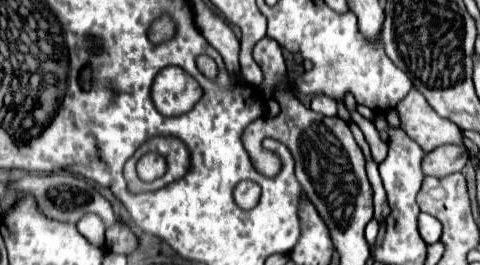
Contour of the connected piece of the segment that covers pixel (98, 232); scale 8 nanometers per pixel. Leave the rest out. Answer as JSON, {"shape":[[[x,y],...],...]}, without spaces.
{"shape":[[[95,214],[83,216],[81,222],[77,222],[77,230],[79,230],[89,242],[105,240],[105,226],[103,226],[103,222],[101,222]]]}

